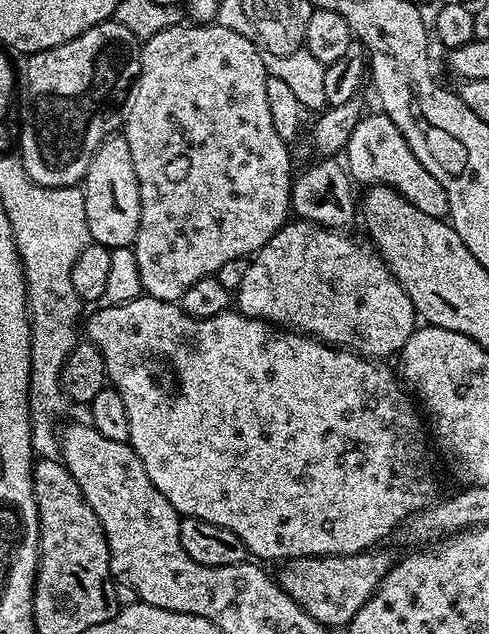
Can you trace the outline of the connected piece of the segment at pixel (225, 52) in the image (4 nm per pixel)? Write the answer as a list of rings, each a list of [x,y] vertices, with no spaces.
[[[217,25],[184,26],[162,29],[162,33],[154,33],[154,37],[143,40],[140,47],[140,72],[136,74],[136,81],[126,99],[128,116],[125,117],[122,128],[123,137],[130,145],[130,157],[140,186],[142,213],[134,250],[138,261],[138,273],[142,273],[143,294],[167,303],[179,301],[187,289],[200,278],[215,276],[227,263],[232,263],[243,255],[251,256],[266,246],[270,237],[274,237],[274,233],[279,231],[289,218],[294,178],[292,159],[288,156],[289,144],[282,137],[278,137],[274,121],[270,118],[270,104],[266,102],[266,81],[270,76],[261,48],[253,40],[234,33],[231,29]]]

